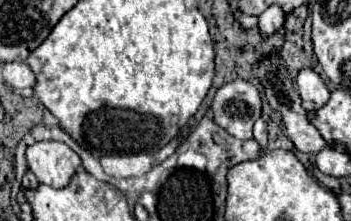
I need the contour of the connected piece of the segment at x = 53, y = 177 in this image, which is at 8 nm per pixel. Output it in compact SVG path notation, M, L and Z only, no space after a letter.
M36 141L26 149L26 161L38 181L50 187L66 187L80 167L80 157L60 141Z

